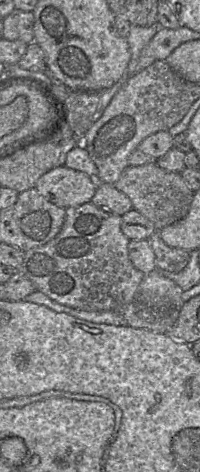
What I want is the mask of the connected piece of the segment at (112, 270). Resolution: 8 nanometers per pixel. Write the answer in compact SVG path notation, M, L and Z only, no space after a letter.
M92 202L84 203L80 206L65 208L66 218L60 232L46 244L33 248L24 253L24 260L16 272L24 274L36 287L36 290L41 291L52 300L76 309L86 311L112 311L122 308L123 306L138 299L138 288L145 274L134 267L128 256L128 239L121 230L121 216L113 214L95 206Z

